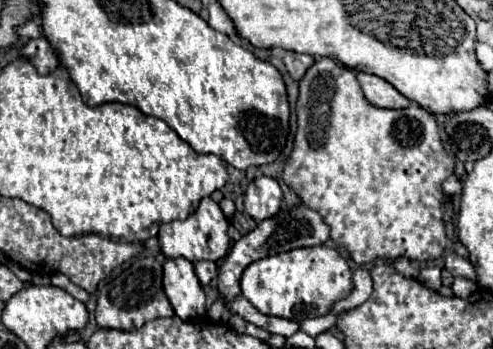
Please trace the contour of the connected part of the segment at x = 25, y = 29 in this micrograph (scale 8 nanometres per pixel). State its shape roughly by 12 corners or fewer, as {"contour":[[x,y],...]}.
{"contour":[[37,23],[17,27],[17,33],[29,39],[45,39]]}

